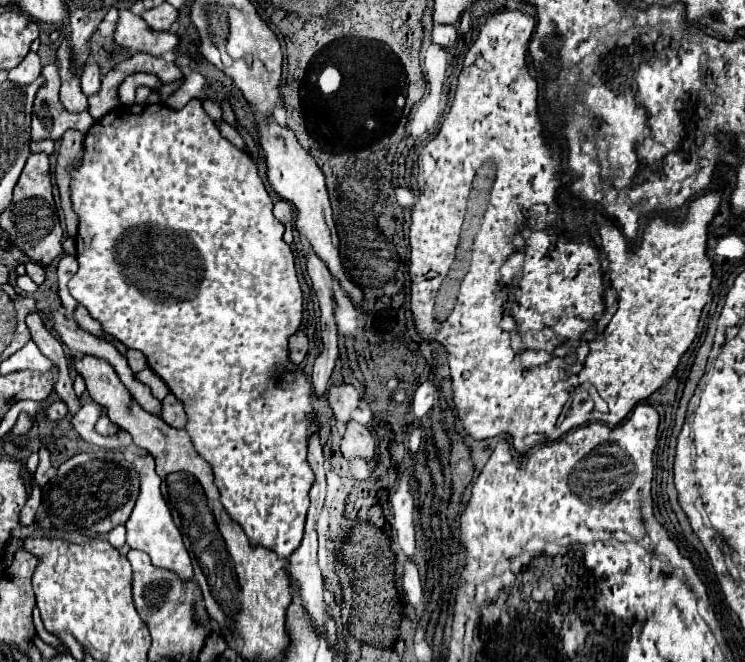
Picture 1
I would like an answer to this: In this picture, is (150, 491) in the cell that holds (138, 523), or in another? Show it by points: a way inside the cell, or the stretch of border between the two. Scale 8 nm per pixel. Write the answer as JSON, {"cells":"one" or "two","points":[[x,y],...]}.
{"cells":"one","points":[[143,507]]}

